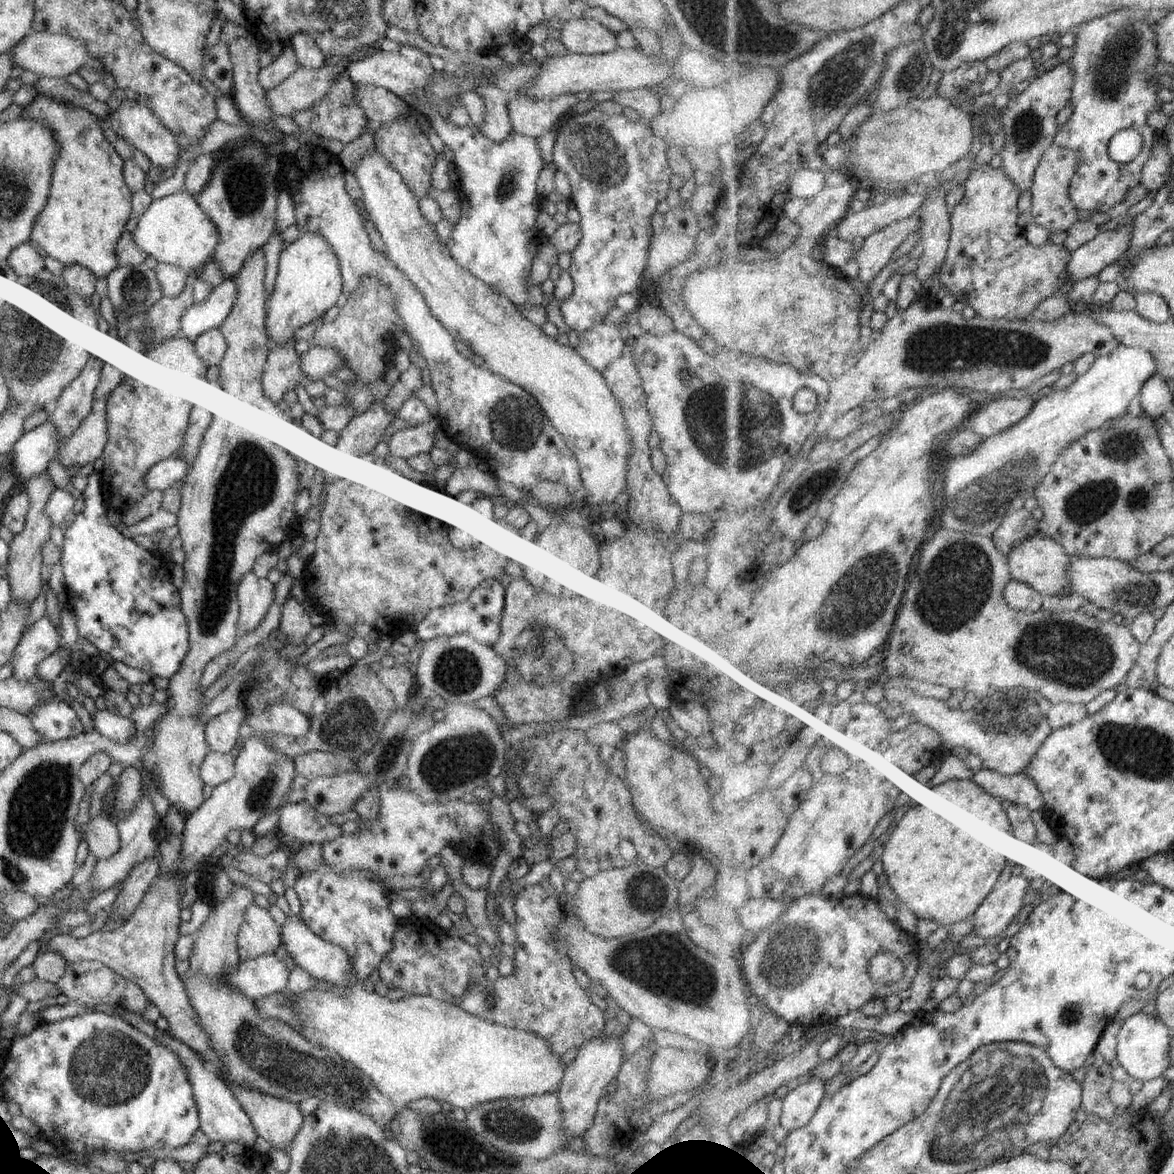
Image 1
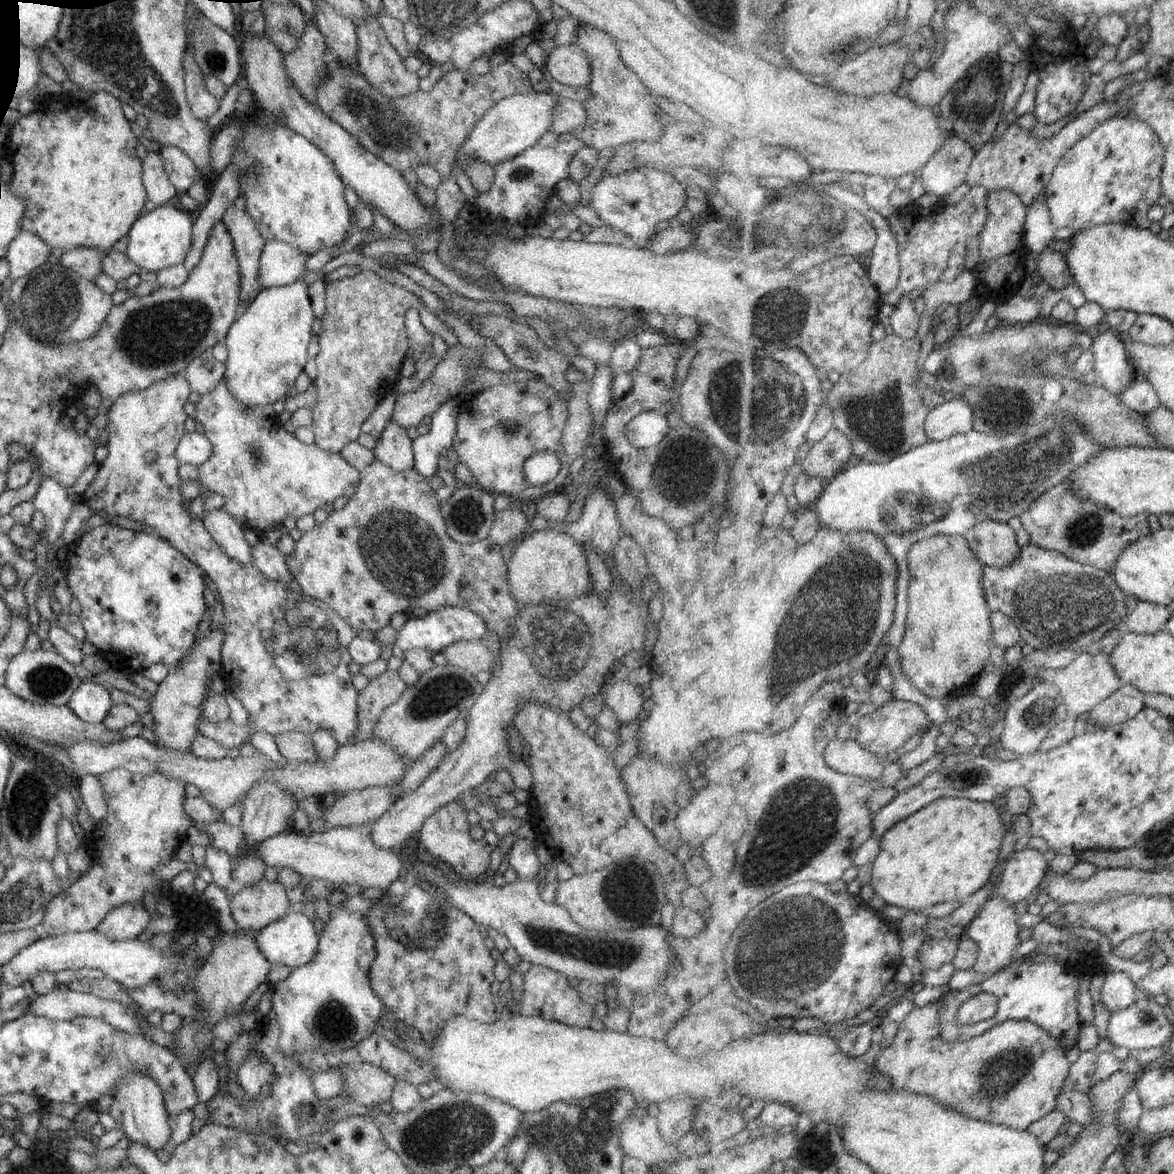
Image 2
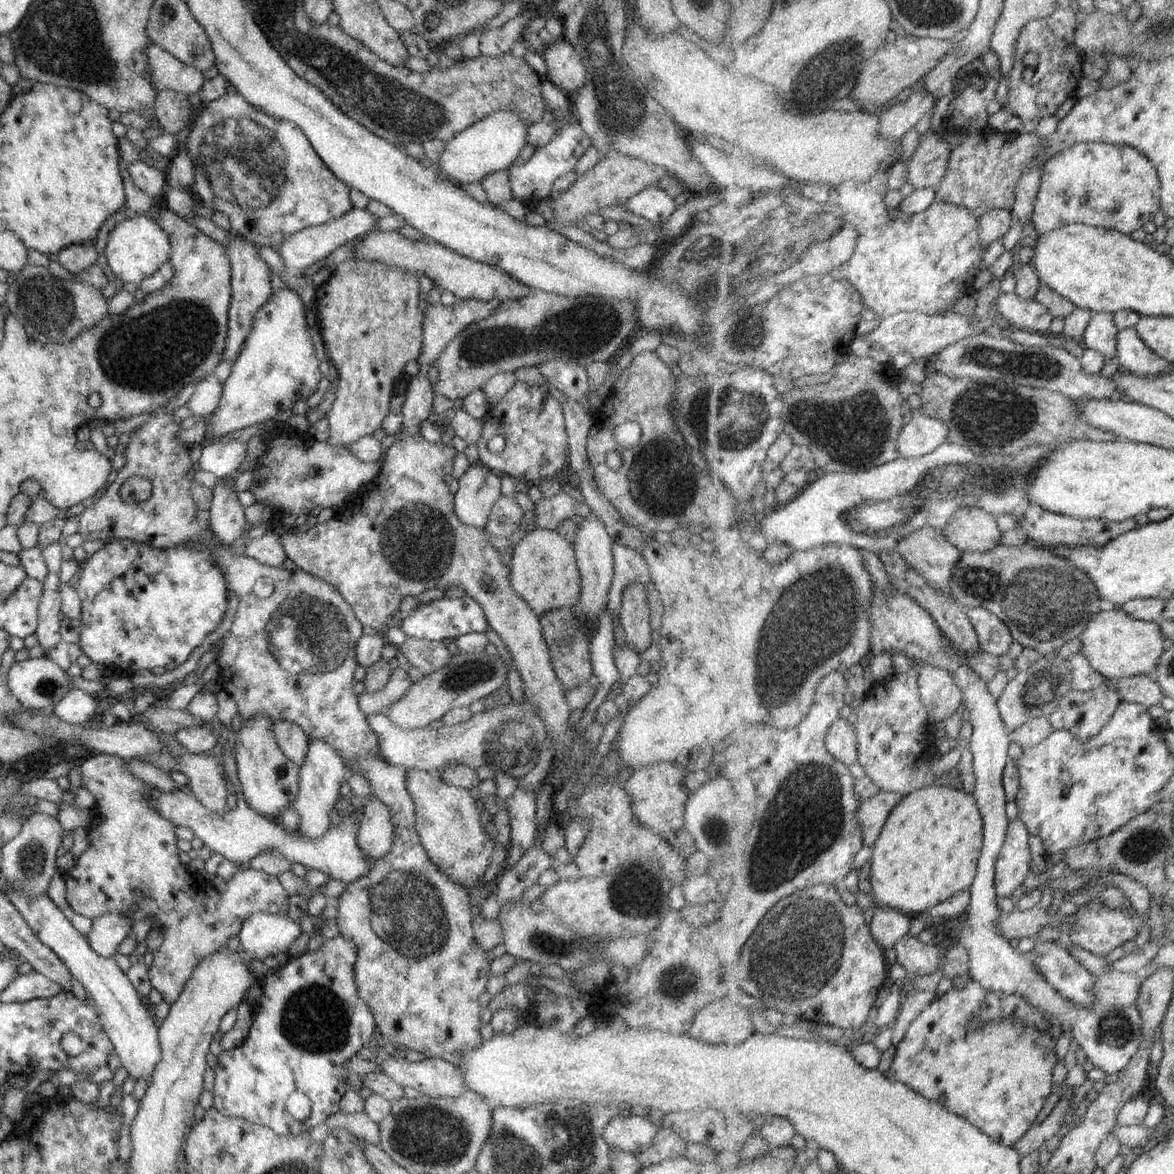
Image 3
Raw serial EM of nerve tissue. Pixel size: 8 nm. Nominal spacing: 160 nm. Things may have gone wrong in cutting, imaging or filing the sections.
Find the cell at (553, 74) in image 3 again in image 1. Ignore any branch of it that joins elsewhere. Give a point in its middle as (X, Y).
(581, 36)

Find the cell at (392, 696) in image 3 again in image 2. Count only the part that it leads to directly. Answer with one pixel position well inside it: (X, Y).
(381, 692)

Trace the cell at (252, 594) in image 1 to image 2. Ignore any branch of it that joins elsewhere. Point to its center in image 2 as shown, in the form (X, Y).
(226, 531)

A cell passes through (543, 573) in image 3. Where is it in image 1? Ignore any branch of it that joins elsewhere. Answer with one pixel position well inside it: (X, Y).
(564, 551)

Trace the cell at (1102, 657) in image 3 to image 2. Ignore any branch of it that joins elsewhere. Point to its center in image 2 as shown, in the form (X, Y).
(1163, 664)

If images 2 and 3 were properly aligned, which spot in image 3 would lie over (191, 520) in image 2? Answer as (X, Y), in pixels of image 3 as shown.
(200, 532)

